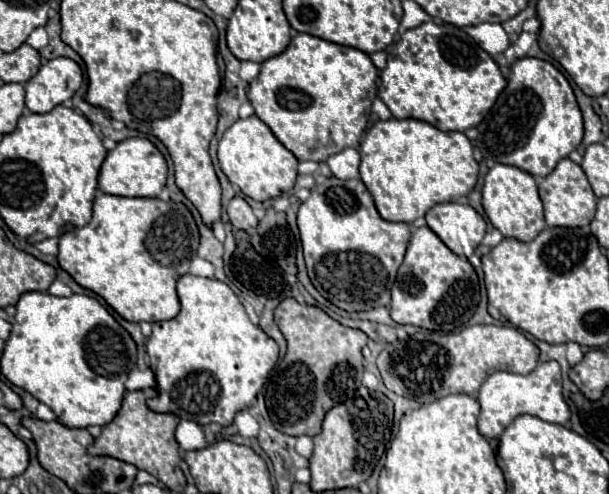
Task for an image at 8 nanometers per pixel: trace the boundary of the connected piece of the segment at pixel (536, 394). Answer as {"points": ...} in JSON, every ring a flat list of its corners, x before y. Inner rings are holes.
{"points":[[540,362,534,372,522,376,512,372,494,372,486,378,478,392,482,412,478,416,478,430,486,438,498,438,504,428,520,414,532,414,546,422,566,424,570,420,570,408,562,398,562,376,558,362]]}

